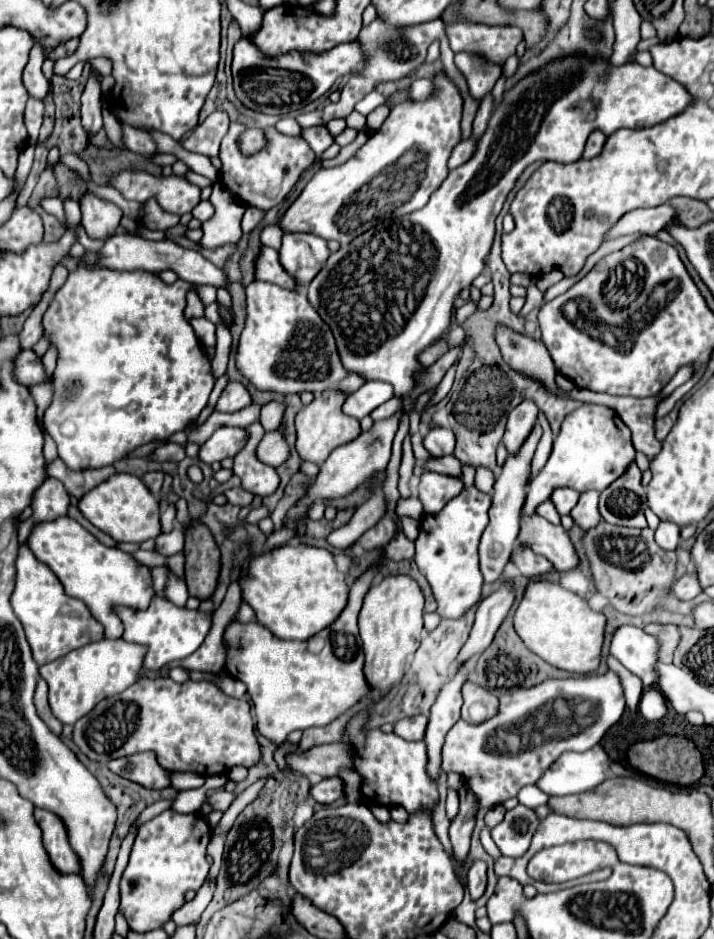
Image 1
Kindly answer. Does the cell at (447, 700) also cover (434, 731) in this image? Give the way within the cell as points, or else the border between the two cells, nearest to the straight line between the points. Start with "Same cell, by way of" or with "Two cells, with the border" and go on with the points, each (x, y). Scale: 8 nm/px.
Same cell, by way of (435, 716)

